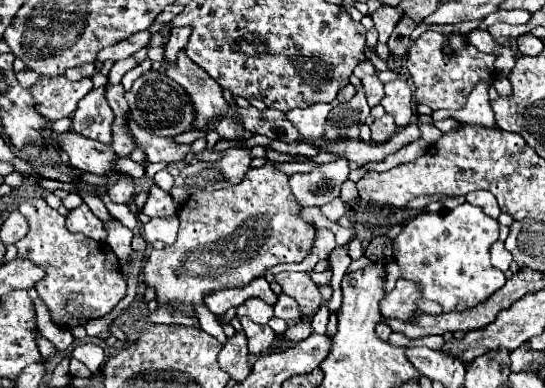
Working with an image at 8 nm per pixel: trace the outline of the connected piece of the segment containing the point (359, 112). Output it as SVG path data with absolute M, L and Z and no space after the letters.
M357 88L357 94L345 102L335 106L329 112L327 124L325 124L325 140L335 142L335 140L345 140L345 138L359 138L359 126L365 124L369 116L369 106L365 100L363 88Z

